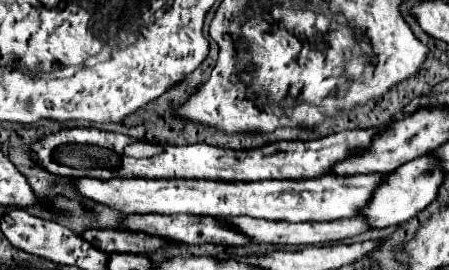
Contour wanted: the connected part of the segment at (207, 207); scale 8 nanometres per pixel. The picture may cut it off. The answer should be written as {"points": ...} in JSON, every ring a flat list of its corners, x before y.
{"points":[[357,174,357,176,321,176,321,178,309,178,309,180,261,180,261,182,225,182,225,180,157,180,157,178,109,178,109,180,97,180,97,178,77,178,71,182,73,190,83,196,89,198,97,204,109,206,113,210,119,210,123,214,133,214,133,212,159,212,159,214,205,214,205,216,253,216,253,218,265,218,265,220,287,220,287,222,309,222,309,220,317,220,317,222,329,222,329,220,339,220,339,218,351,218,355,216,367,202,369,196,373,192,373,188,377,188,377,184,381,184,385,176,383,174]]}

